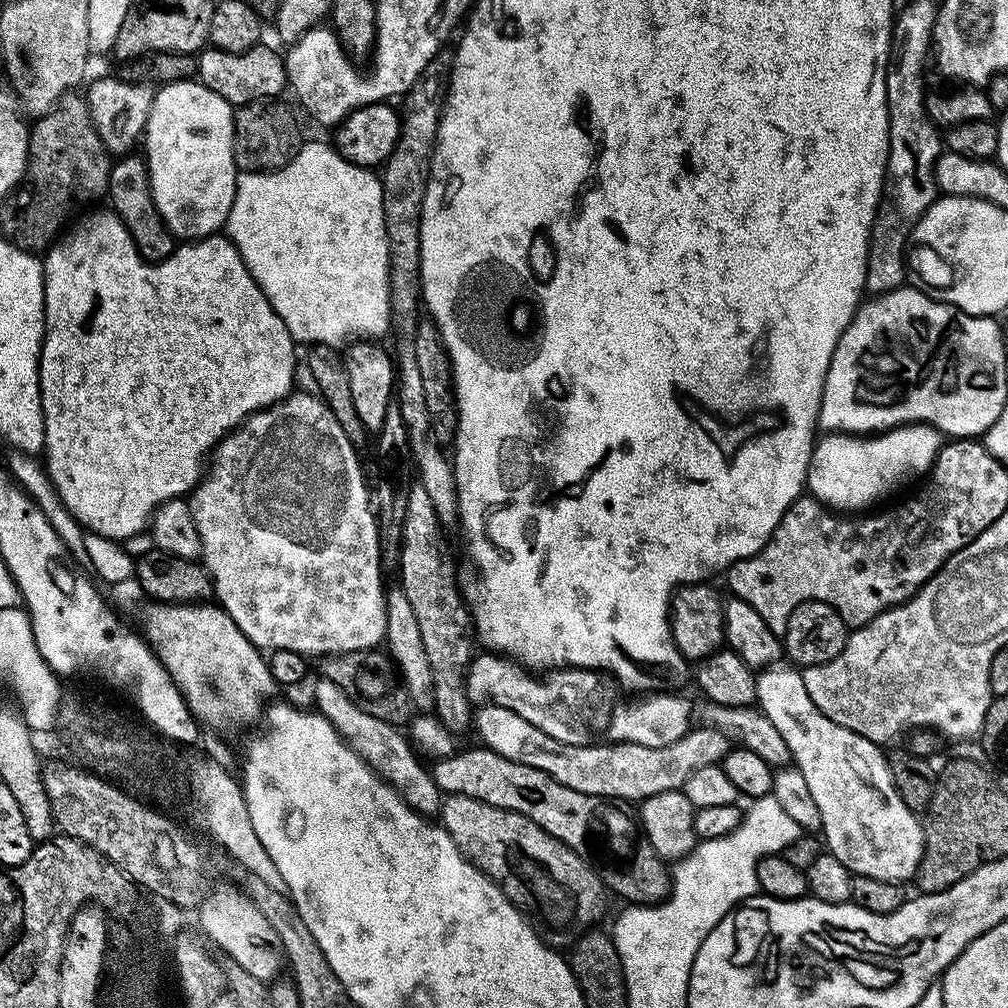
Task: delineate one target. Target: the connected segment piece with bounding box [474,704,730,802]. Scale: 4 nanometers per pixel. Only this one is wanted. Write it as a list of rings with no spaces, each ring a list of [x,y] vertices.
[[[482,704],[474,712],[474,730],[476,728],[480,735],[479,743],[483,747],[502,754],[502,758],[510,758],[510,762],[534,766],[534,770],[550,774],[550,778],[562,782],[562,786],[570,786],[570,790],[582,790],[582,794],[607,796],[621,802],[643,802],[654,794],[683,789],[696,771],[719,765],[728,753],[729,737],[711,726],[703,727],[693,727],[670,746],[651,748],[615,742],[589,746],[558,742],[558,738],[550,738],[550,734],[538,730],[538,726],[530,726],[526,718],[514,714],[514,710],[506,710],[506,706]]]

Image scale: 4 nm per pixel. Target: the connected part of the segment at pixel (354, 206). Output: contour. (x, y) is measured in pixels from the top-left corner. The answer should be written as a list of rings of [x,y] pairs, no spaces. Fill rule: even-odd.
[[[320,140],[301,143],[296,156],[286,166],[273,172],[240,172],[236,178],[234,206],[230,206],[226,235],[238,250],[242,262],[250,270],[254,282],[266,294],[270,306],[282,318],[286,330],[293,341],[304,340],[305,345],[325,344],[337,350],[343,349],[349,342],[357,338],[382,338],[389,335],[392,328],[392,307],[388,293],[388,239],[386,238],[386,222],[384,221],[384,185],[381,177],[373,169],[363,168],[342,158],[331,143],[323,144]]]

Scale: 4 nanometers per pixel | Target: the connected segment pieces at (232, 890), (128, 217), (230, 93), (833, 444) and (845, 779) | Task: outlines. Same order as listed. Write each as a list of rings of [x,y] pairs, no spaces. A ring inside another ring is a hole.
[[[220,884],[211,889],[199,905],[200,924],[203,935],[215,947],[225,952],[228,960],[238,962],[242,970],[254,974],[254,978],[265,982],[277,979],[280,971],[285,971],[284,943],[274,931],[274,926],[266,922],[262,910],[254,903],[247,892],[232,884]],[[216,944],[217,946],[216,946]],[[276,976],[276,977],[275,977]]]
[[[120,154],[112,161],[106,200],[109,200],[111,211],[126,226],[138,254],[149,262],[165,260],[178,246],[177,237],[166,226],[158,206],[154,206],[154,194],[150,186],[148,161],[140,154]]]
[[[261,42],[245,52],[227,52],[221,48],[205,47],[195,57],[195,75],[199,83],[214,90],[214,94],[226,98],[226,102],[233,106],[279,97],[280,91],[289,87],[290,77],[284,69],[284,56],[272,48],[267,48],[266,44]]]
[[[901,424],[899,428],[865,436],[826,434],[817,439],[812,449],[806,488],[821,504],[837,513],[860,514],[868,510],[863,508],[878,503],[903,484],[927,477],[941,447],[941,432],[928,424]]]
[[[777,662],[769,664],[767,668],[757,675],[756,704],[764,716],[770,718],[770,722],[774,722],[774,730],[778,730],[778,734],[782,734],[782,738],[792,754],[791,763],[802,774],[802,778],[806,778],[806,786],[810,786],[810,794],[814,794],[814,802],[817,803],[820,814],[822,840],[826,845],[827,851],[831,852],[834,858],[838,858],[838,862],[842,862],[842,866],[849,868],[855,875],[897,882],[911,881],[915,877],[916,871],[920,869],[920,863],[924,857],[924,826],[921,817],[917,813],[910,811],[906,806],[906,802],[902,802],[902,798],[896,793],[894,778],[890,774],[890,766],[888,765],[885,749],[879,744],[862,738],[862,734],[854,734],[854,730],[846,730],[846,726],[838,726],[838,722],[826,718],[826,714],[822,714],[822,710],[818,710],[818,706],[814,706],[814,698],[810,698],[810,694],[806,690],[803,671],[791,663]]]

